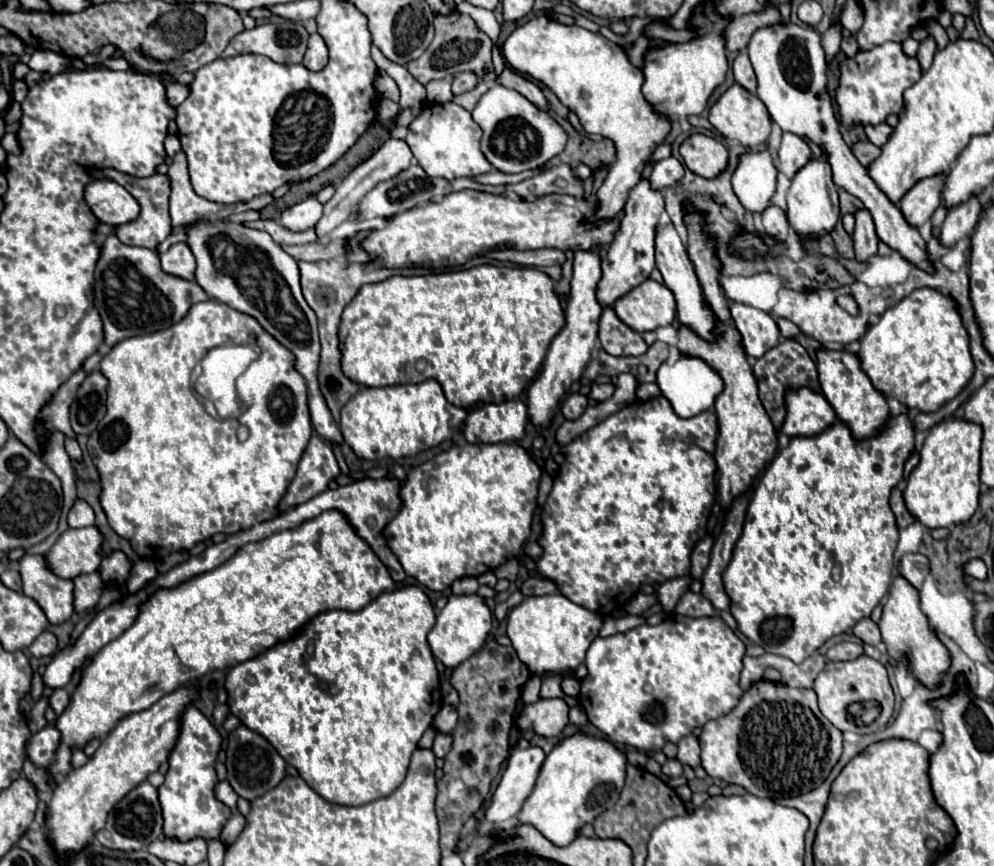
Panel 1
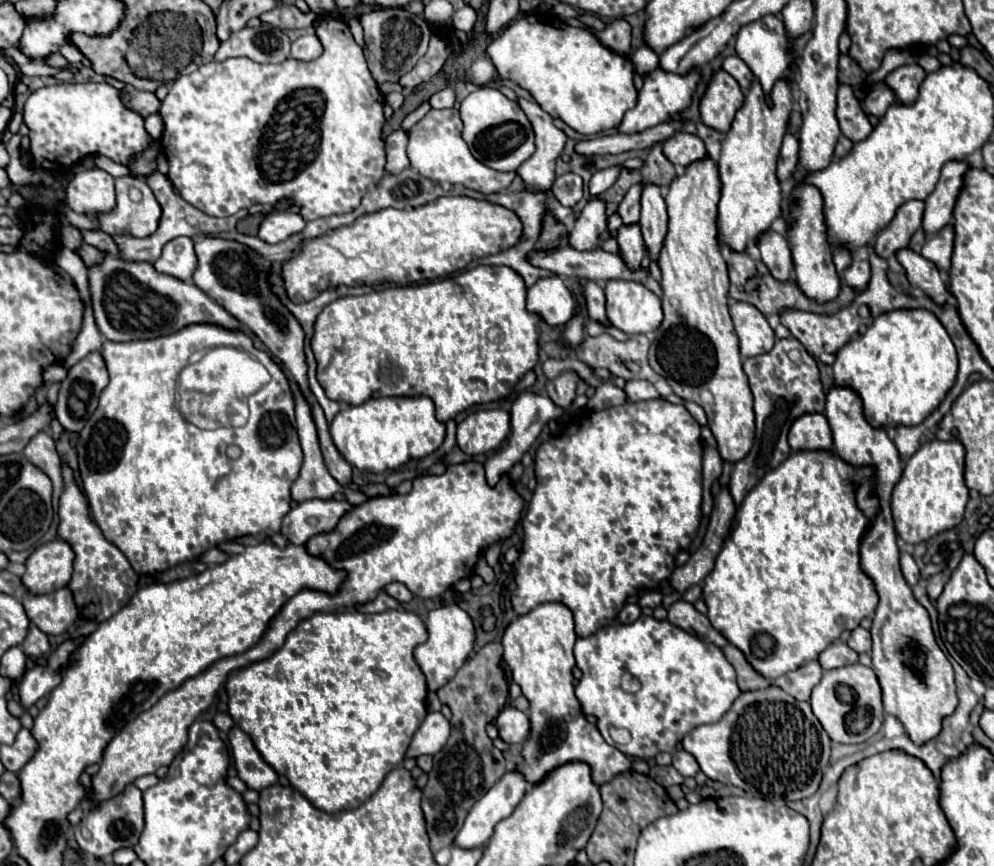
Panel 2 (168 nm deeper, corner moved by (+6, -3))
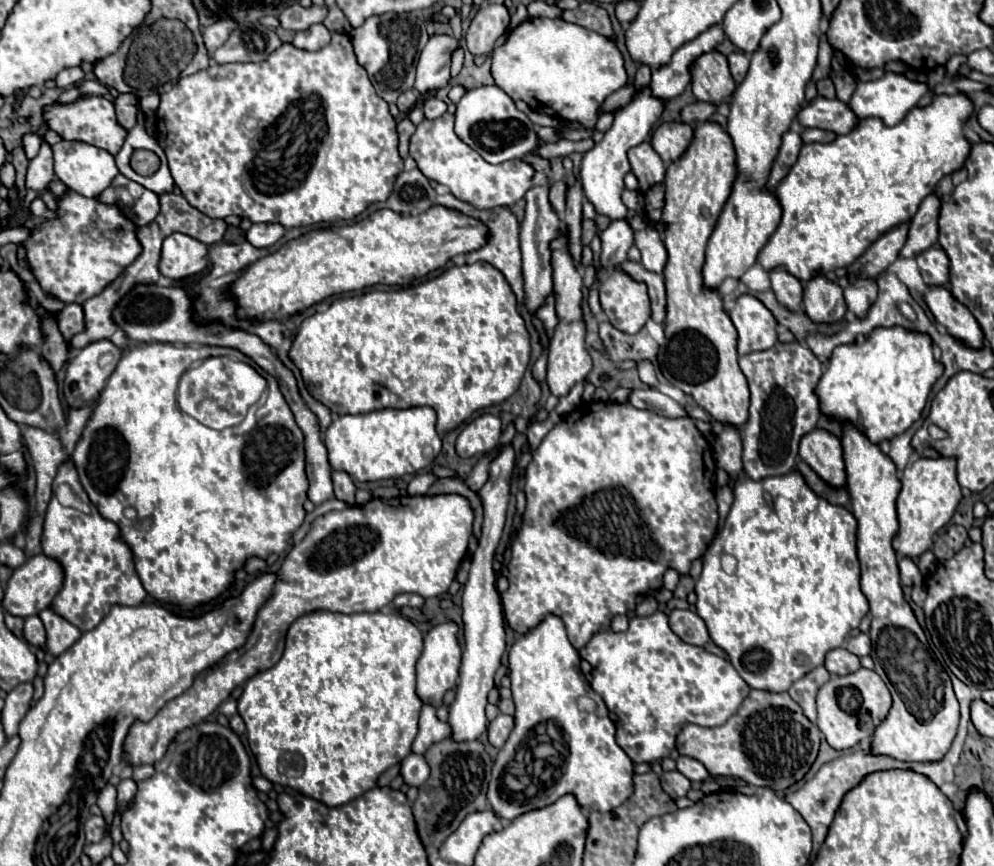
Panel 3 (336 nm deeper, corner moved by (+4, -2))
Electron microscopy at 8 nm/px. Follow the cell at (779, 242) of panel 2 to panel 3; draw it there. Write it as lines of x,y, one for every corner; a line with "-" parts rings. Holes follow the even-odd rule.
779,269
779,273
771,273
771,289
783,307
789,311
801,311
803,285
801,281
795,281
791,273
783,273
783,269

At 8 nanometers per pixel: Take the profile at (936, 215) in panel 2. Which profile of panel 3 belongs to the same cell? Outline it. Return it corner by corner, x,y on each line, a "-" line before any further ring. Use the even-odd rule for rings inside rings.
927,195
915,217
909,223
909,233
903,249
899,251
899,257
915,257
919,253
925,253
935,245
937,237
937,217
939,217
939,199
935,195

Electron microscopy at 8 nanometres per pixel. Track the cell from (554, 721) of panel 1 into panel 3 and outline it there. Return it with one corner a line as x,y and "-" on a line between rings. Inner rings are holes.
497,715
491,723
489,723
489,729
487,729
487,737
489,737
489,743
497,749
503,747
503,741
507,741
509,733
513,729
513,717
511,715

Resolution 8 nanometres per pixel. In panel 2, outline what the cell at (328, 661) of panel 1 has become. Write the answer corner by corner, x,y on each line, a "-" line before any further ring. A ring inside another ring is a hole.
357,610
315,612
311,618
301,620
287,634
283,646
279,650
275,650
269,658
253,662
245,668
233,670
227,676
225,690
229,696
229,702
227,702
229,714
235,720
235,724
251,736
251,740
253,740
255,748
259,750
259,754
263,756
263,760
267,764
271,764
275,772
285,774
289,778
291,786
295,790
301,790
301,794
305,794
305,798
309,798
309,802
313,802
313,806
317,806
319,810
325,810
325,812
357,808
357,806
361,806
361,802
365,802
369,796
373,796
379,790
387,772
405,760
405,752
409,748
409,742
411,742
417,726
423,722
423,718
427,714
427,704
425,704
427,680
413,658
413,650
419,644
423,644
425,640
427,640
427,628
415,612
407,612
407,610
385,610
379,614
361,614

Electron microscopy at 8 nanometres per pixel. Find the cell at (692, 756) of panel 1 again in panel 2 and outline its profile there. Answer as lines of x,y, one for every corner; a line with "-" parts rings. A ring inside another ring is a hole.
679,748
675,754
673,754
673,768
681,774
681,776
695,776
699,772
699,764
697,760
685,752
683,748

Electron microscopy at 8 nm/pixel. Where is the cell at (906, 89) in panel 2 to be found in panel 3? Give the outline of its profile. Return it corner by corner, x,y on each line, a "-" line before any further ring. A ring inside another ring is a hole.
885,73
881,79
875,81
859,81
855,93
849,99
849,109
857,115
857,119
865,119
865,117
877,117
883,121
883,125
891,127
897,125
915,105
917,101
927,93
927,85
923,83
915,83
909,81
907,77
899,75
899,73

